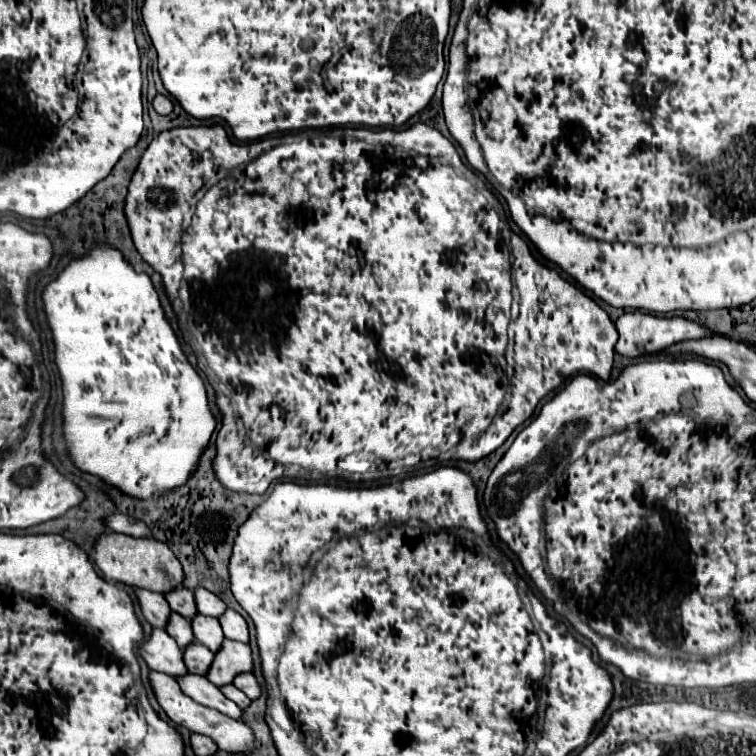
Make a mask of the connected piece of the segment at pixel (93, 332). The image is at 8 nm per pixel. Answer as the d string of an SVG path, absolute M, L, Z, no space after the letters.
M94 241L84 257L72 259L60 271L56 281L50 281L44 287L42 303L44 303L44 313L48 319L50 331L52 331L54 363L58 367L60 381L62 381L62 433L64 433L64 443L66 443L68 455L74 461L74 465L84 473L96 475L106 485L116 487L124 495L134 497L134 499L142 499L142 501L166 495L168 491L174 491L180 485L186 485L188 477L192 477L192 473L196 471L196 465L198 465L202 453L208 449L212 431L216 429L216 417L212 415L210 405L208 405L206 385L204 385L202 377L198 375L198 371L190 365L188 357L184 355L182 345L180 345L174 329L170 327L170 321L168 321L164 309L162 309L160 297L158 297L158 291L156 291L152 279L146 273L136 273L134 267L124 259L122 253L118 253L118 249L114 245Z

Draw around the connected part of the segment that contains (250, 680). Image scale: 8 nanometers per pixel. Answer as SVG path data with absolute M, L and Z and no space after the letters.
M240 673L236 675L236 679L232 681L240 691L244 691L250 699L256 699L260 695L260 685L256 681L256 677L252 673Z

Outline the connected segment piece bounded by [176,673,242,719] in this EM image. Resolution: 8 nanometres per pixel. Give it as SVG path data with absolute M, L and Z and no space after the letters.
M188 673L188 675L184 675L184 677L178 677L176 681L178 681L180 689L182 689L188 697L192 697L196 703L206 705L206 707L210 707L210 709L216 709L216 711L220 711L220 713L224 713L224 715L228 715L228 717L232 717L232 719L238 719L238 717L242 715L242 711L236 707L236 703L228 701L228 699L220 693L220 689L218 689L216 685L212 685L206 677L190 675L190 673Z

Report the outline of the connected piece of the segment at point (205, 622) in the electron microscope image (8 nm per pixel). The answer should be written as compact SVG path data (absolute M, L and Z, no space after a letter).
M196 613L196 617L192 617L190 623L192 623L192 631L194 631L196 641L200 641L200 643L206 645L212 653L216 653L216 651L220 649L220 645L222 645L222 639L224 639L222 627L220 627L218 619Z

